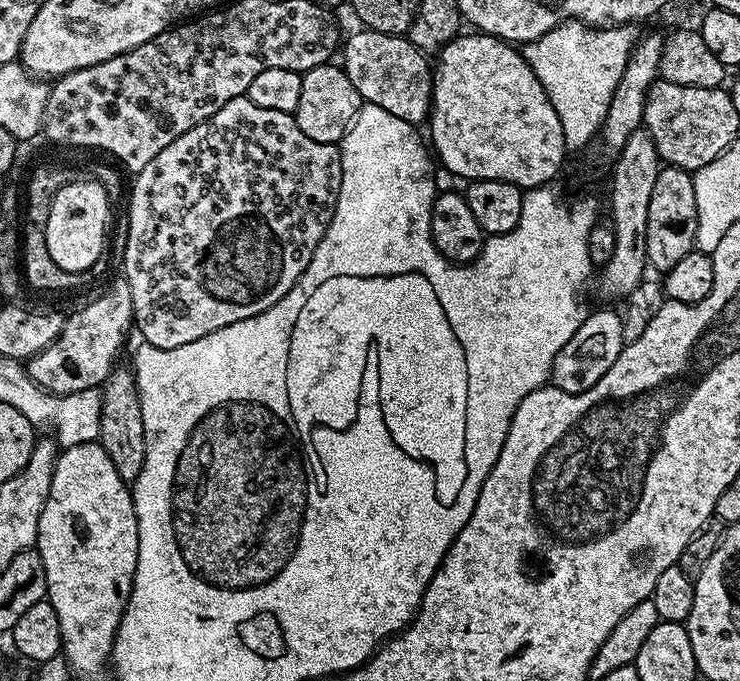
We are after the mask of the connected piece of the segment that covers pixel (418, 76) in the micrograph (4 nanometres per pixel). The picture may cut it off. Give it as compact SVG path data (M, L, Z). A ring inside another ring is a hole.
M359 30L342 44L342 67L354 82L364 104L382 106L390 114L417 126L429 119L432 111L433 65L425 53L419 52L409 42L407 35L378 33ZM429 60L429 64L428 64Z

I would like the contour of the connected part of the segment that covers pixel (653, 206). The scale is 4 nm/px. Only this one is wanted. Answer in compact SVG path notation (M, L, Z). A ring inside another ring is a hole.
M671 166L661 167L658 178L654 178L654 191L650 194L650 215L646 217L646 254L648 263L660 274L666 273L686 254L696 248L696 219L698 218L698 202L694 198L693 173L684 168Z

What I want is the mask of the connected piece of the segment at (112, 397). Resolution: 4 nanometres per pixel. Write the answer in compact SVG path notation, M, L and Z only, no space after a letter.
M131 367L113 368L108 379L104 381L100 394L98 442L102 450L110 454L110 462L114 462L114 470L118 470L122 479L125 482L135 482L138 474L142 474L142 466L146 462L146 430L142 426L142 402L138 394L135 371Z

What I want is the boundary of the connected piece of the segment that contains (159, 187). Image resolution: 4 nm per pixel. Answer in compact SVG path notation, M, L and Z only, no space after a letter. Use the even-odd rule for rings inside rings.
M243 95L237 100L226 102L226 106L222 106L222 110L218 110L209 120L203 120L186 134L174 138L174 142L170 142L162 154L154 157L141 172L135 173L133 180L136 181L132 184L132 201L128 204L128 237L124 240L122 276L130 286L132 318L135 331L140 331L139 339L155 348L170 350L186 346L186 342L194 342L214 330L222 330L222 326L254 318L274 306L274 302L281 300L291 290L312 260L318 242L322 242L332 221L338 190L342 186L342 162L339 147L326 142L314 142L314 138L302 134L295 115L278 110L262 110L262 106L254 106L254 102Z

